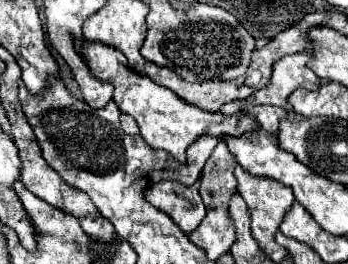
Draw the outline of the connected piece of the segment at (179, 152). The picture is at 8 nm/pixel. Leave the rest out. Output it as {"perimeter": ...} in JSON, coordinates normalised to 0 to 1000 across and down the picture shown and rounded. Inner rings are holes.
{"perimeter":[[[221,155],[221,193],[233,208],[244,208],[250,246],[261,254],[267,284],[325,314],[330,330],[330,390],[353,428],[371,428],[399,489],[405,489],[405,519],[445,564],[474,564],[486,572],[503,602],[526,610],[537,602],[537,557],[549,542],[560,542],[560,527],[572,511],[606,511],[606,519],[647,519],[647,511],[670,511],[687,519],[710,496],[727,496],[739,481],[733,451],[721,451],[716,436],[641,436],[641,428],[606,428],[606,420],[583,420],[560,398],[532,390],[520,367],[509,367],[503,352],[491,352],[486,337],[451,322],[440,299],[422,299],[417,284],[399,284],[388,269],[376,269],[376,254],[365,246],[365,216],[325,186],[307,178],[296,163],[250,163]]]}

